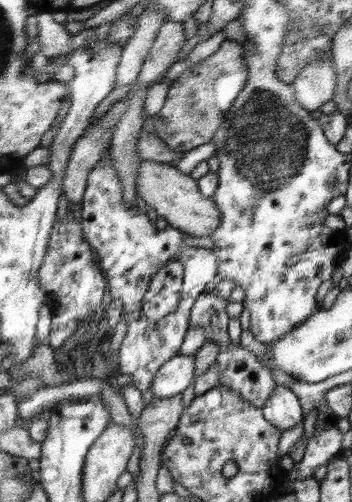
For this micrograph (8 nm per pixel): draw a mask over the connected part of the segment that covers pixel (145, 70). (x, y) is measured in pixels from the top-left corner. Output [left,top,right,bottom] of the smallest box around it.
[132,21,187,89]

